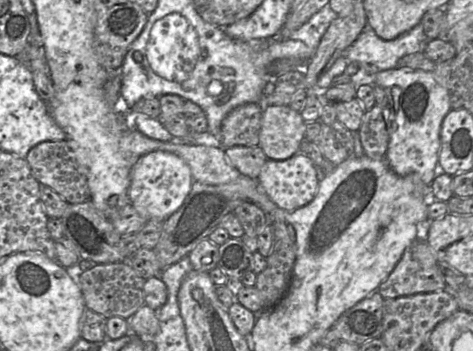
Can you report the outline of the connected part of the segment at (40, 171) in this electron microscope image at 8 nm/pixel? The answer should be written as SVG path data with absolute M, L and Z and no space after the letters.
M71 140L44 141L30 149L25 157L38 182L54 190L68 204L80 204L90 199L86 168L81 167L75 151L76 143Z

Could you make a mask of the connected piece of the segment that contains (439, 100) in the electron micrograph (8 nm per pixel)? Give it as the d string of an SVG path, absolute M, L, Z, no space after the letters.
M365 69L351 77L351 82L359 87L370 84L382 87L388 97L389 108L387 127L389 145L385 160L390 169L399 176L416 174L425 185L430 186L435 178L435 168L441 148L441 125L451 110L450 92L443 86L443 78L418 69L389 69L369 74Z

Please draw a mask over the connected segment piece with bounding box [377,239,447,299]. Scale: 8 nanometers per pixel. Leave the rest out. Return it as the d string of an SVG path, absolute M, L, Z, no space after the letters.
M415 239L403 252L377 292L384 299L430 293L446 289L446 283L427 241Z

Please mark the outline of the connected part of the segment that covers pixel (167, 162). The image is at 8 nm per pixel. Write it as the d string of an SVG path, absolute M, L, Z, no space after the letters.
M153 151L141 156L132 165L129 202L147 220L165 221L184 203L193 182L190 167L181 157L166 151Z

